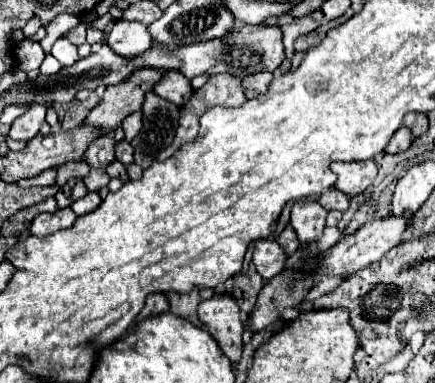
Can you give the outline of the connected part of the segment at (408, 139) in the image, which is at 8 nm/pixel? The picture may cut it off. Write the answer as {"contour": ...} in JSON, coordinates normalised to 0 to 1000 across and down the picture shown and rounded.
{"contour":[[[922,329],[922,334],[908,345],[908,355],[894,366],[894,376],[890,376],[885,397],[890,397],[890,402],[931,397],[931,392],[945,381],[945,371],[949,371],[949,366],[954,366],[954,360],[949,360],[949,350],[940,345],[940,334]]]}

